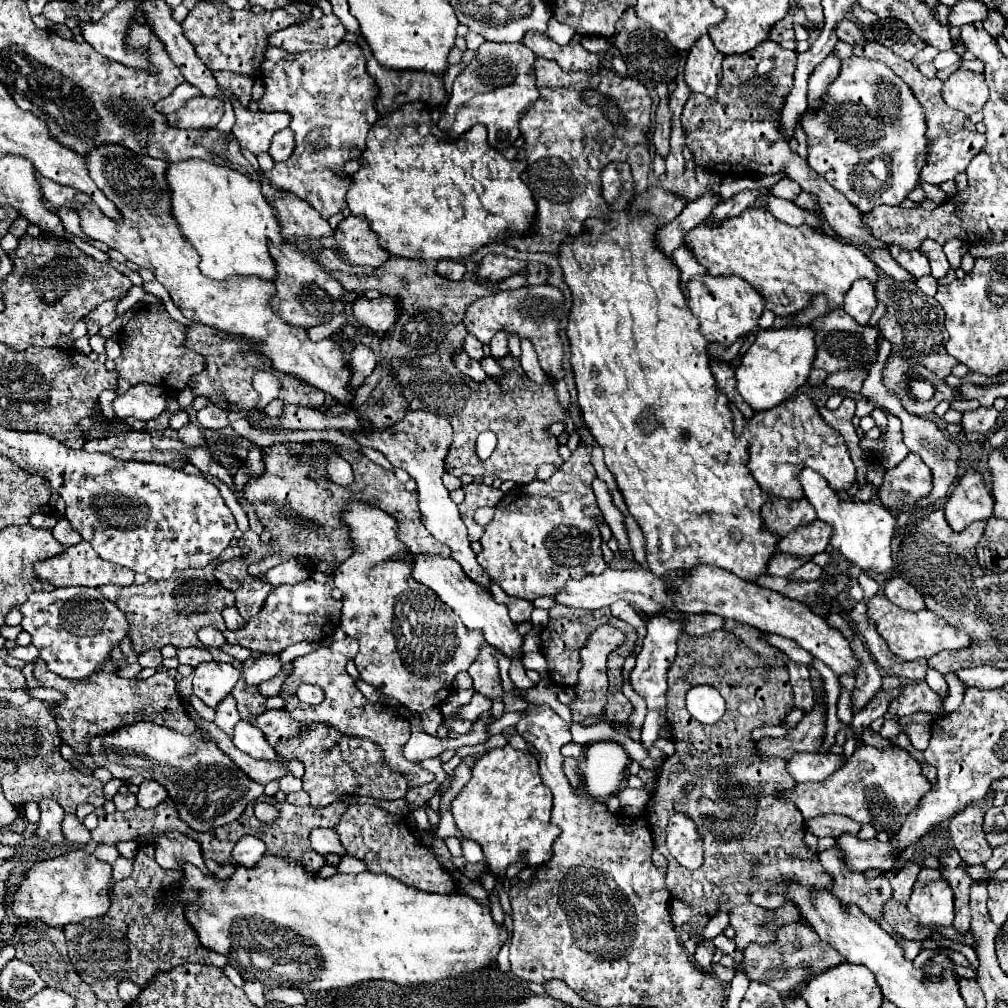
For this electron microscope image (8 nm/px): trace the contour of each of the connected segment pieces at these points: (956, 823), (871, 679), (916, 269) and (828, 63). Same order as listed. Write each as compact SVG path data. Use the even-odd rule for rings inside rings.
M967 807L955 819L949 819L949 835L965 863L985 863L991 857L993 847L987 843L983 833L983 811Z
M851 637L849 641L851 641L853 657L859 663L855 667L855 679L857 679L859 685L855 685L857 689L853 689L853 707L857 707L857 711L859 711L867 703L869 695L873 695L881 687L881 675L877 671L877 665L875 665L873 657L865 649L863 641L859 637Z
M891 247L891 255L893 259L905 267L911 275L915 275L917 279L923 275L931 275L931 267L927 263L927 257L923 257L919 251L901 251L899 247Z
M829 55L821 65L815 67L815 71L809 77L807 111L811 111L811 107L819 107L819 99L823 99L823 91L827 91L827 87L839 75L839 67L841 67L841 63L833 55Z

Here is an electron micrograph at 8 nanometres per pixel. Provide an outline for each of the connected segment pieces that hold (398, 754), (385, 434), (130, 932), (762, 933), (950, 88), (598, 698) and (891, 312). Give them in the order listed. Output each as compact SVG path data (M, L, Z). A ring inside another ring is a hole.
M347 637L345 641L335 641L329 647L319 647L315 651L311 651L309 655L297 657L293 661L293 673L283 683L281 693L279 693L279 697L285 701L283 709L291 715L291 719L295 719L301 725L303 723L327 723L329 727L335 727L337 731L343 731L343 735L375 741L375 745L379 745L381 751L383 751L383 761L387 763L387 767L391 767L397 773L401 773L407 779L409 787L419 787L419 785L431 783L435 779L433 773L425 771L421 767L421 763L411 763L411 761L407 761L403 757L403 745L409 741L409 735L411 735L409 721L405 717L401 717L395 709L387 707L387 705L367 701L363 697L363 693L357 689L355 681L345 671L347 659L355 657L357 649L359 649L357 639ZM301 683L319 685L325 691L325 701L321 705L303 705L297 699L293 699L295 697L295 689Z
M415 409L415 411L407 411L403 421L399 421L399 423L395 423L395 425L383 429L383 431L375 431L375 433L369 433L369 435L353 433L353 439L363 447L373 447L373 449L381 451L391 461L393 467L401 467L403 471L407 471L415 479L417 495L419 495L421 521L427 527L427 531L437 541L451 547L451 559L455 559L473 581L477 581L479 585L489 589L489 577L475 559L475 553L473 553L469 539L467 539L467 527L461 521L459 509L451 501L449 491L441 483L441 477L445 473L445 455L447 455L447 451L453 443L453 429L451 429L449 421L441 419L439 415Z
M139 845L139 853L133 859L133 873L129 879L115 885L107 915L63 927L69 959L77 975L83 977L101 1001L119 1001L117 987L125 979L139 987L147 987L157 973L165 973L183 963L227 965L227 957L223 959L221 953L199 947L199 937L191 931L182 903L175 900L174 893L169 893L170 884L181 880L183 873L162 869L155 863L153 851L153 845Z
M785 901L779 909L773 911L755 907L755 903L747 903L735 907L729 915L731 927L735 929L735 943L741 951L745 951L751 943L773 943L781 925L801 921L801 915L795 911L791 901Z
M957 69L945 81L943 99L947 105L963 111L965 115L973 115L981 111L989 99L989 87L983 79L983 73Z
M599 625L589 637L587 637L587 643L585 647L581 647L581 671L579 671L579 681L575 683L573 691L575 691L575 701L569 703L569 709L573 713L573 721L575 723L581 723L589 717L605 717L605 703L607 703L607 687L609 687L609 681L607 681L607 655L613 653L617 647L621 647L625 643L625 633L613 625Z
M879 271L879 283L875 285L875 295L887 305L887 313L877 323L883 337L891 343L891 355L903 355L903 359L919 359L937 379L947 379L951 369L959 363L945 351L947 331L945 331L945 313L937 299L927 297L917 285L895 283L891 277Z

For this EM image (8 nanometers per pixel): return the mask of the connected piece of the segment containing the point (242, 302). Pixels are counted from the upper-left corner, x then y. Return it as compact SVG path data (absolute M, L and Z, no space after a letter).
M119 145L97 147L85 155L85 159L89 175L97 187L119 207L123 215L123 221L115 223L105 217L97 205L77 207L75 211L81 217L81 231L87 237L105 241L111 249L123 253L127 261L153 271L155 279L169 291L171 299L187 319L219 331L217 335L223 341L245 341L253 351L265 355L271 361L273 371L287 373L307 385L313 385L315 389L331 395L337 403L353 401L353 393L349 389L353 369L349 365L349 355L343 349L345 339L341 335L311 341L307 329L287 325L269 307L269 299L276 291L271 281L256 276L234 276L225 281L203 277L197 267L197 251L179 233L175 221L169 215L171 197L165 181L165 161L135 155Z

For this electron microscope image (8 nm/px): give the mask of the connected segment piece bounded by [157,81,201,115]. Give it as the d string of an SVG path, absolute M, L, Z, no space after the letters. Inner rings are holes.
M181 83L179 87L175 87L175 91L171 93L171 95L167 95L165 99L161 99L161 101L157 101L157 111L161 111L161 113L173 113L175 109L179 109L187 99L191 99L191 97L195 97L195 95L199 95L201 91L197 89L197 87L191 87L191 83Z

